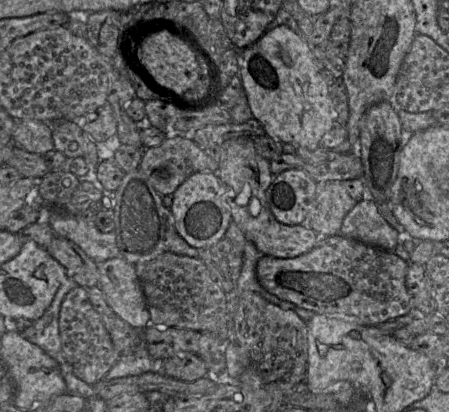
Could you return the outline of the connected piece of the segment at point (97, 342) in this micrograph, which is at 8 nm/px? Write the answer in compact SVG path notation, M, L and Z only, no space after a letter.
M84 287L73 288L62 301L59 312L59 335L63 355L71 365L73 374L87 384L93 385L102 380L120 358Z

